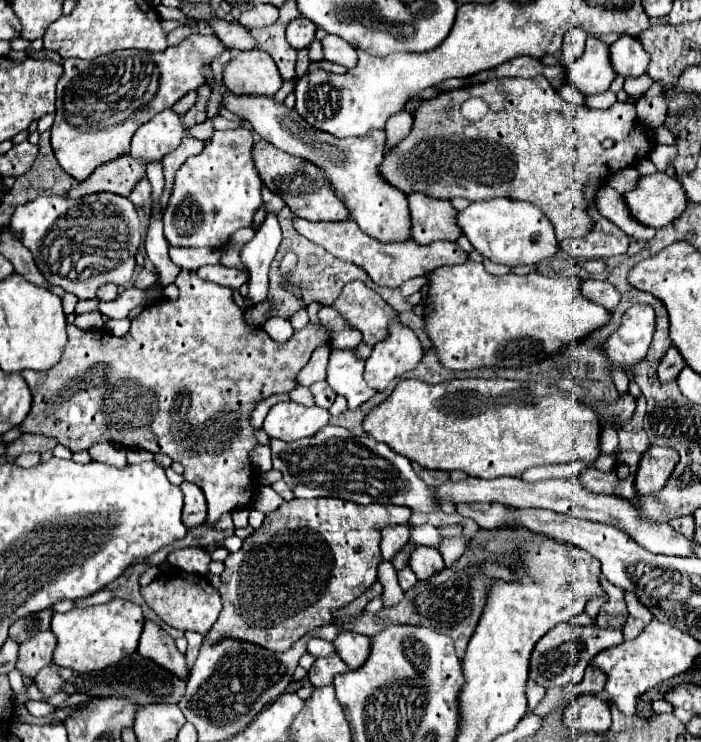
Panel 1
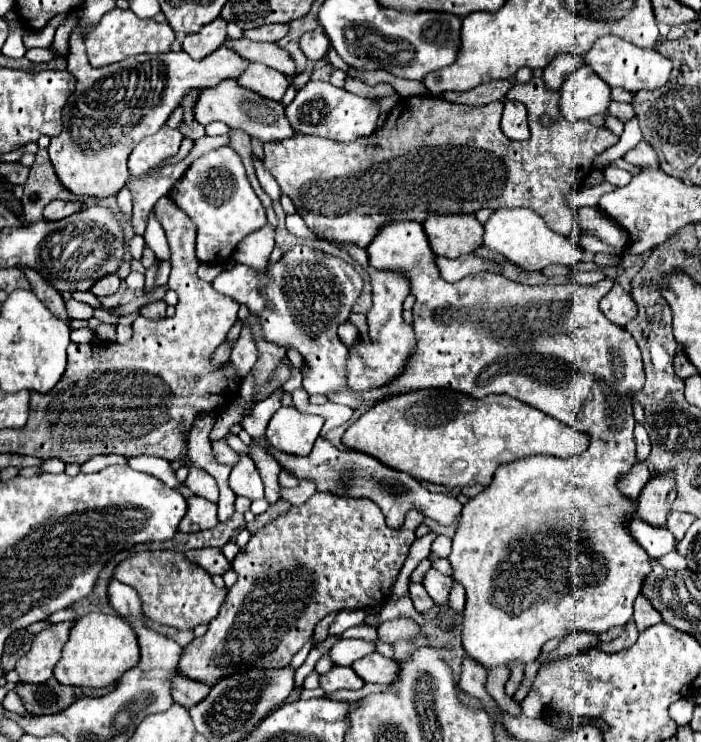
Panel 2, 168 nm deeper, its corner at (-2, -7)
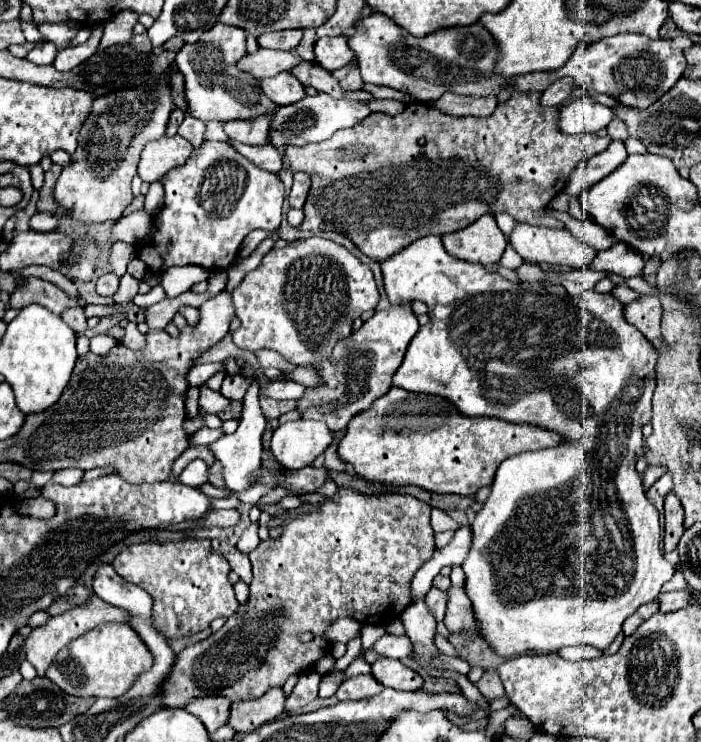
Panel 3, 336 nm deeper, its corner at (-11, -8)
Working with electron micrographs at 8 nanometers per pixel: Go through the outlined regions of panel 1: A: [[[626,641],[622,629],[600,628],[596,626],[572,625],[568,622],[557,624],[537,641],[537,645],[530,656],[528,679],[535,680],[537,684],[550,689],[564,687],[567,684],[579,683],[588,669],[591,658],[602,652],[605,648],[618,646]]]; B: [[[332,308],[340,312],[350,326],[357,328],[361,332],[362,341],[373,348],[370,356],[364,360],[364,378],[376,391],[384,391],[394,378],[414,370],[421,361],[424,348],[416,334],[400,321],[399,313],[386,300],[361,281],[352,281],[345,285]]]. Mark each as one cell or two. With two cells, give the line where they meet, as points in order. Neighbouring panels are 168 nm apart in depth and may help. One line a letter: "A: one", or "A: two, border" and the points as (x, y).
A: one
B: two, border (398, 318), (388, 325), (388, 331), (384, 338), (377, 341), (372, 347)

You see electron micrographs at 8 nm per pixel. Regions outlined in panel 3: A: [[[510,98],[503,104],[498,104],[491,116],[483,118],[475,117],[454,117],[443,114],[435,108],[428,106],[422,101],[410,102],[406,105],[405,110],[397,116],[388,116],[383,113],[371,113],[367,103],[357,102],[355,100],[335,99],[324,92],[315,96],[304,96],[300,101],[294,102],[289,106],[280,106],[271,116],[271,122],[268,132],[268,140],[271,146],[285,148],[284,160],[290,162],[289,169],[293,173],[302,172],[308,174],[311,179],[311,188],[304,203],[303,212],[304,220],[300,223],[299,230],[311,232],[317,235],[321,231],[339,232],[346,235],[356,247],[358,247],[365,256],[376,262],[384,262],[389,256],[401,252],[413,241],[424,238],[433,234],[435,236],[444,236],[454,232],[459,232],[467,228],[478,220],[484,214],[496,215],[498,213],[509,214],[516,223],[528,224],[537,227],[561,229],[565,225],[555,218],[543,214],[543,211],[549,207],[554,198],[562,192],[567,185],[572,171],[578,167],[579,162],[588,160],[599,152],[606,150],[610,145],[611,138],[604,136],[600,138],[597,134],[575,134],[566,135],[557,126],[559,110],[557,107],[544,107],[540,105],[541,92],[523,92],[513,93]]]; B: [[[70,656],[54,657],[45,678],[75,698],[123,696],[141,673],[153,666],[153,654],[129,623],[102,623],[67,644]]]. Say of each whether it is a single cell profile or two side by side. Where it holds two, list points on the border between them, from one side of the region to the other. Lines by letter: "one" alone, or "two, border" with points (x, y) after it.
A: two, border (371, 113), (354, 125), (337, 130), (322, 141), (303, 145), (290, 144), (286, 147)
B: one

